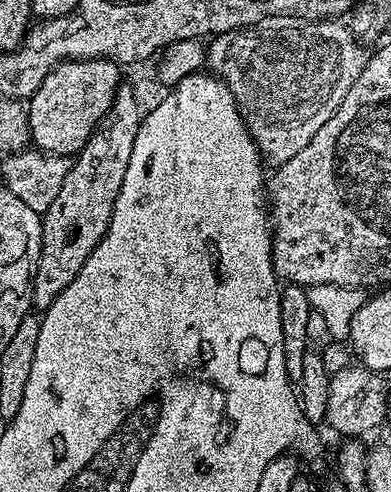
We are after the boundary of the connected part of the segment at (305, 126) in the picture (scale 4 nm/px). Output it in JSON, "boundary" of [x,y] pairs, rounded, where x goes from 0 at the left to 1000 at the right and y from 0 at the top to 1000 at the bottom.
{"boundary":[[[688,33],[632,57],[606,57],[545,75],[527,100],[524,136],[588,177],[598,205],[609,211],[614,232],[624,240],[632,264],[655,289],[660,307],[688,331],[693,325],[693,335],[708,337],[737,329],[737,321],[752,319],[754,313],[767,313],[767,305],[777,305],[777,297],[788,297],[788,289],[798,289],[808,264],[818,264],[818,256],[829,256],[829,248],[839,248],[839,240],[849,240],[849,232],[859,232],[859,224],[880,207],[880,191],[890,191],[890,183],[900,183],[900,167],[910,167],[910,159],[921,159],[941,120],[941,106],[934,106],[916,89],[923,87],[898,69],[893,55],[872,39],[770,41],[754,33]]]}

